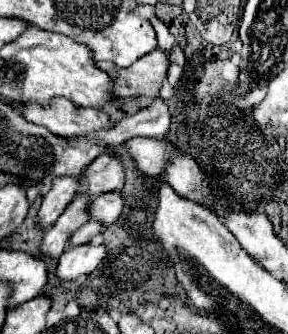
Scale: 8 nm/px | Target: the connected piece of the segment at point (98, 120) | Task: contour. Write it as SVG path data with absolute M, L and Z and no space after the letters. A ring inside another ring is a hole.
M64 98L52 102L48 108L38 106L34 102L22 104L24 118L28 122L34 122L38 126L46 126L52 134L64 136L64 138L76 138L86 136L90 132L100 132L112 128L112 120L102 110L92 108L76 108L72 102L66 102Z

